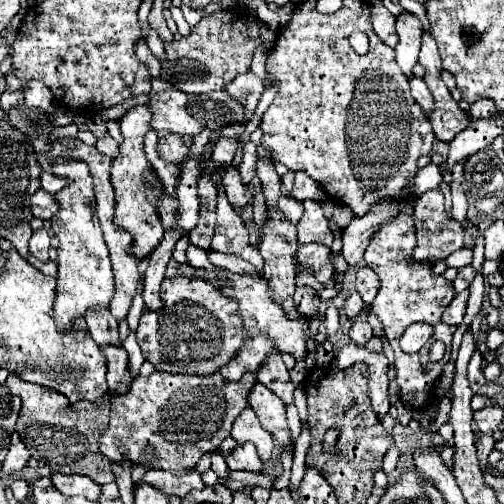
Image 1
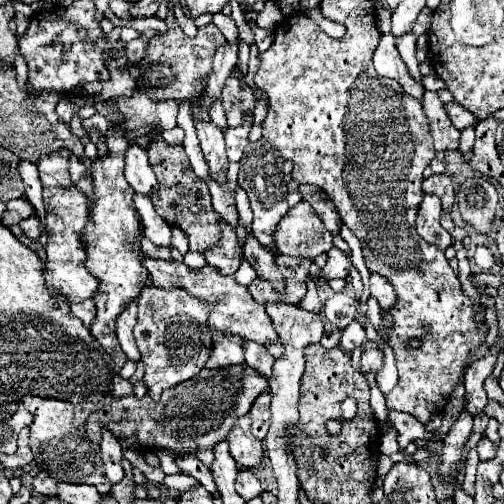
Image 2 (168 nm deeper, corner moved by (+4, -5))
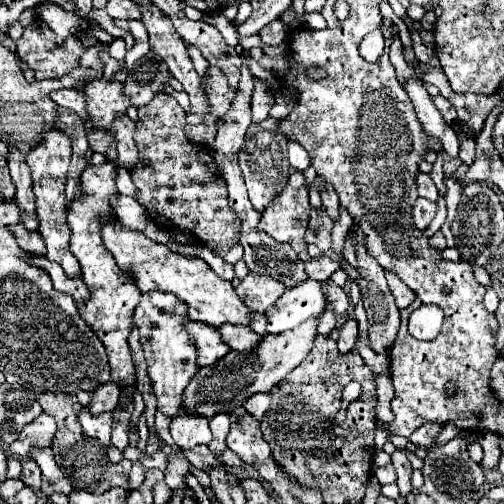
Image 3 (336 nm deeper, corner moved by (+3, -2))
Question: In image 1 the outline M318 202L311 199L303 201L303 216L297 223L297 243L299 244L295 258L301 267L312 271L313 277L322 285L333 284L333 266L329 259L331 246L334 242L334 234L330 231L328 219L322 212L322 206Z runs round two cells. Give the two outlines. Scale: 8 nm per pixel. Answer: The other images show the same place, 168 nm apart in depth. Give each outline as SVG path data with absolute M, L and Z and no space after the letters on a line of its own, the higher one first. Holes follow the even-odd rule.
M311 199L303 201L303 216L297 223L297 243L299 245L317 243L331 248L334 234L330 231L328 219L322 206Z
M317 243L299 245L295 258L301 267L312 271L313 277L322 285L333 284L333 266L329 259L331 248Z

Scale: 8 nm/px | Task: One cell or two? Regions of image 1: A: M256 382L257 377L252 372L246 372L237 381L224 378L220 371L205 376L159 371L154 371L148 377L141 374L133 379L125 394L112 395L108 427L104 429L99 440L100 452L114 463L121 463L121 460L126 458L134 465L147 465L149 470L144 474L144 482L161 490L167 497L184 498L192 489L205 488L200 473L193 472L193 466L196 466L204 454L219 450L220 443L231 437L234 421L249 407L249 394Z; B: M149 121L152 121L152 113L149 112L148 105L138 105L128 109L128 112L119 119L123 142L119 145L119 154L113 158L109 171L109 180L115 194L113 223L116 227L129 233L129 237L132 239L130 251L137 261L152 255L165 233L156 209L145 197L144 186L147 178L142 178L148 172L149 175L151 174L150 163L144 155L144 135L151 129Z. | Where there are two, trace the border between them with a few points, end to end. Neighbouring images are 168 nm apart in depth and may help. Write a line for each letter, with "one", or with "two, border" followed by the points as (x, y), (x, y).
A: two, border (149, 468), (160, 468), (173, 472), (192, 471)
B: one

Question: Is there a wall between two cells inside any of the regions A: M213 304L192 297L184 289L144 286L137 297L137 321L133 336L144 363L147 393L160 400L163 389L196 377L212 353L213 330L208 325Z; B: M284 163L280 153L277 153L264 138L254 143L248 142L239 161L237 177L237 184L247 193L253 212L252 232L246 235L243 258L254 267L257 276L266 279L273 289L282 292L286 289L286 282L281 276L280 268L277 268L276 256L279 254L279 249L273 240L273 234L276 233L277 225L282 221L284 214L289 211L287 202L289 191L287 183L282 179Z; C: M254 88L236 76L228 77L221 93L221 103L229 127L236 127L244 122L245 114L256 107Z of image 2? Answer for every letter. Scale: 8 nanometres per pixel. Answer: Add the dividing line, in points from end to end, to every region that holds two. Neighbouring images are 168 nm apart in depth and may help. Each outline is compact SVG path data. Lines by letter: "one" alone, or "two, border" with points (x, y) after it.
A: one
B: two, border (251, 233), (263, 245), (275, 257)
C: one

